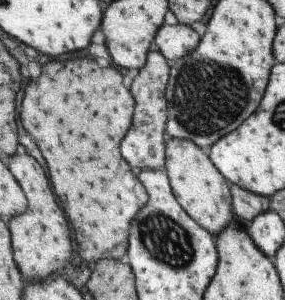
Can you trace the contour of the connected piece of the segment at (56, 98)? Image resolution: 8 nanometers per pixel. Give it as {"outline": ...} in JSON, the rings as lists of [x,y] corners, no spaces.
{"outline":[[[89,57],[49,61],[43,65],[39,81],[27,85],[21,111],[21,127],[25,127],[29,135],[33,135],[39,151],[43,153],[53,191],[69,217],[69,223],[75,231],[79,255],[87,264],[103,257],[119,259],[121,255],[125,255],[129,225],[137,211],[147,203],[145,187],[119,153],[119,143],[131,127],[131,117],[133,97],[121,83],[121,73],[115,67],[101,69],[97,61]]]}

